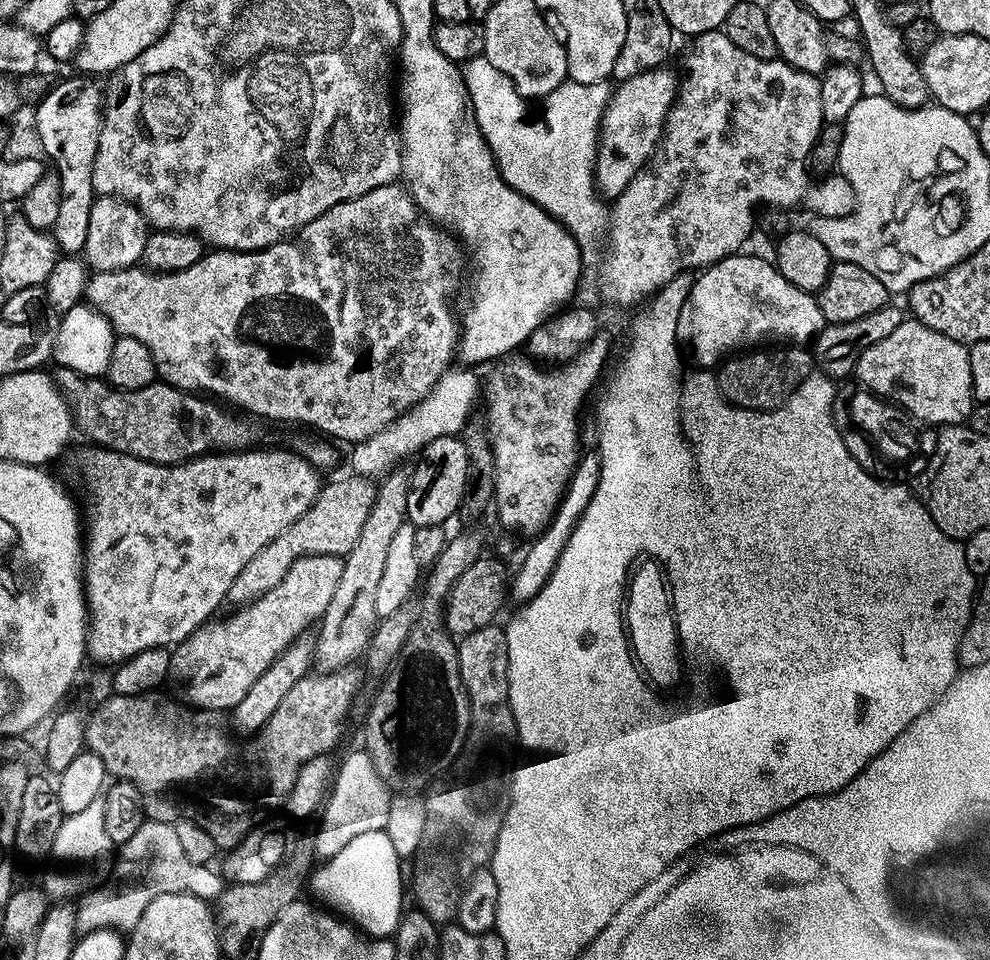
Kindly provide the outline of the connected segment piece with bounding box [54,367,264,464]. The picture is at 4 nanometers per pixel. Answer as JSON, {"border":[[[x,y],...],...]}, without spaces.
{"border":[[[57,367],[54,372],[56,384],[60,387],[64,401],[72,412],[74,428],[77,433],[85,436],[85,441],[102,448],[113,448],[116,452],[125,452],[134,458],[142,458],[155,464],[184,464],[195,456],[207,456],[217,452],[234,452],[247,450],[259,445],[264,432],[251,419],[243,415],[231,416],[219,408],[219,403],[205,398],[200,394],[175,388],[172,384],[157,382],[146,386],[142,390],[122,390],[114,388],[111,384],[100,378],[79,376],[74,370]]]}

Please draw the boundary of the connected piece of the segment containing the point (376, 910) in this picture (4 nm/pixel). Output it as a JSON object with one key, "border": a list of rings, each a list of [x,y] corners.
{"border":[[[371,832],[370,834],[358,834],[358,838],[350,841],[337,855],[325,859],[324,864],[316,872],[316,877],[311,877],[310,892],[321,896],[325,905],[331,906],[337,913],[343,914],[349,921],[354,922],[359,931],[373,938],[388,938],[395,933],[396,927],[400,924],[402,907],[400,908],[400,865],[402,859],[394,852],[393,843],[383,832]]]}

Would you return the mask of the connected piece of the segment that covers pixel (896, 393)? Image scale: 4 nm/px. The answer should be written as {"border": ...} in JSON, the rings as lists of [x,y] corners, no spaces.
{"border":[[[905,318],[894,334],[882,338],[878,346],[870,346],[860,356],[854,376],[867,391],[895,402],[919,423],[962,424],[974,407],[968,348],[915,318]]]}

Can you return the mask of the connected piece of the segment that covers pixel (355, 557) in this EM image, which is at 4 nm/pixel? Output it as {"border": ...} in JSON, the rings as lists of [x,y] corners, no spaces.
{"border":[[[392,470],[379,481],[376,498],[366,514],[362,534],[343,557],[344,569],[338,586],[334,589],[334,598],[326,606],[323,616],[318,621],[320,633],[315,633],[315,663],[321,669],[346,668],[352,660],[361,655],[368,646],[372,631],[376,628],[377,614],[374,610],[374,593],[378,590],[378,581],[382,578],[382,569],[386,566],[386,553],[398,526],[406,523],[406,494],[408,493],[409,473]]]}

